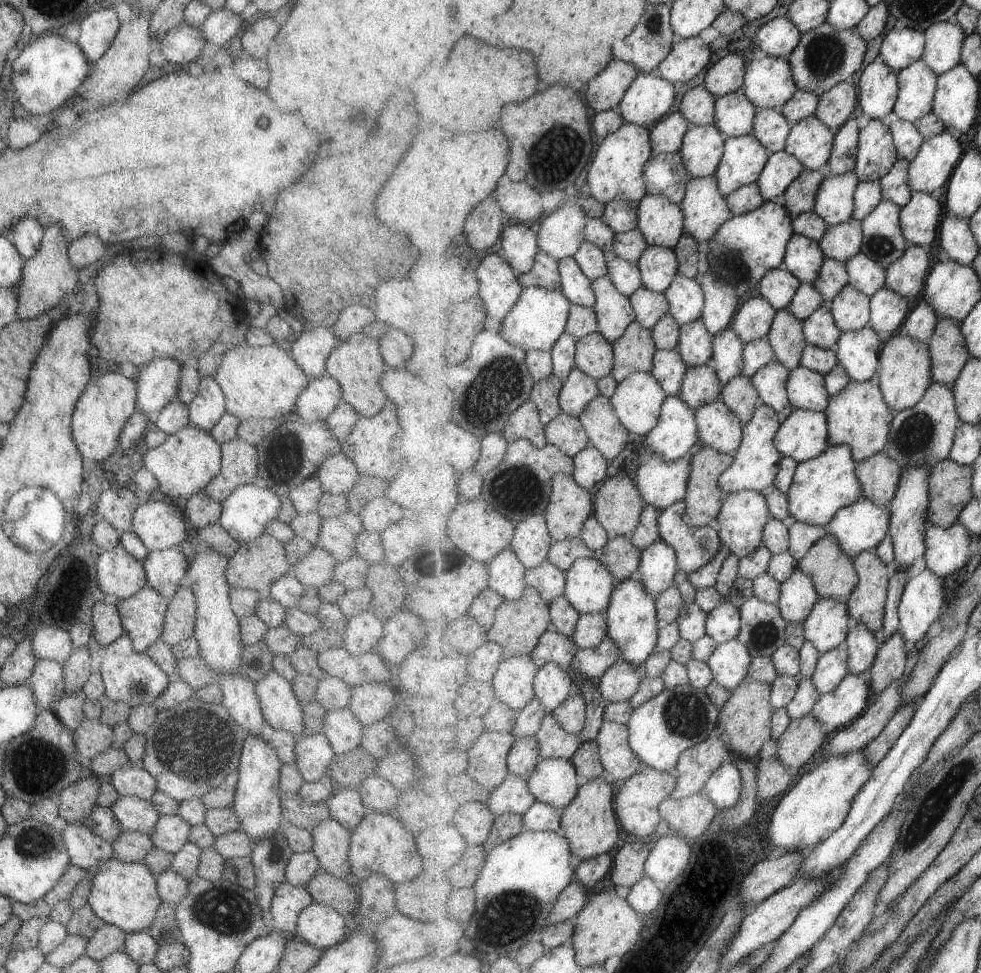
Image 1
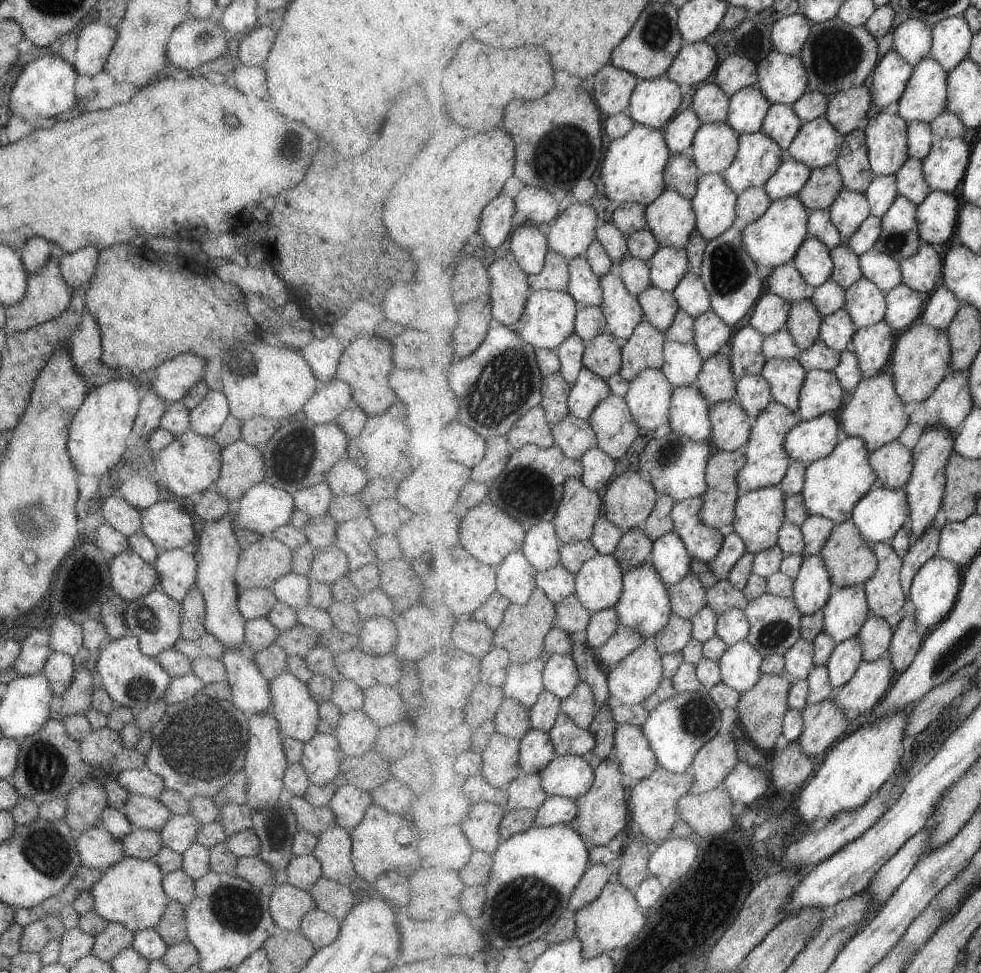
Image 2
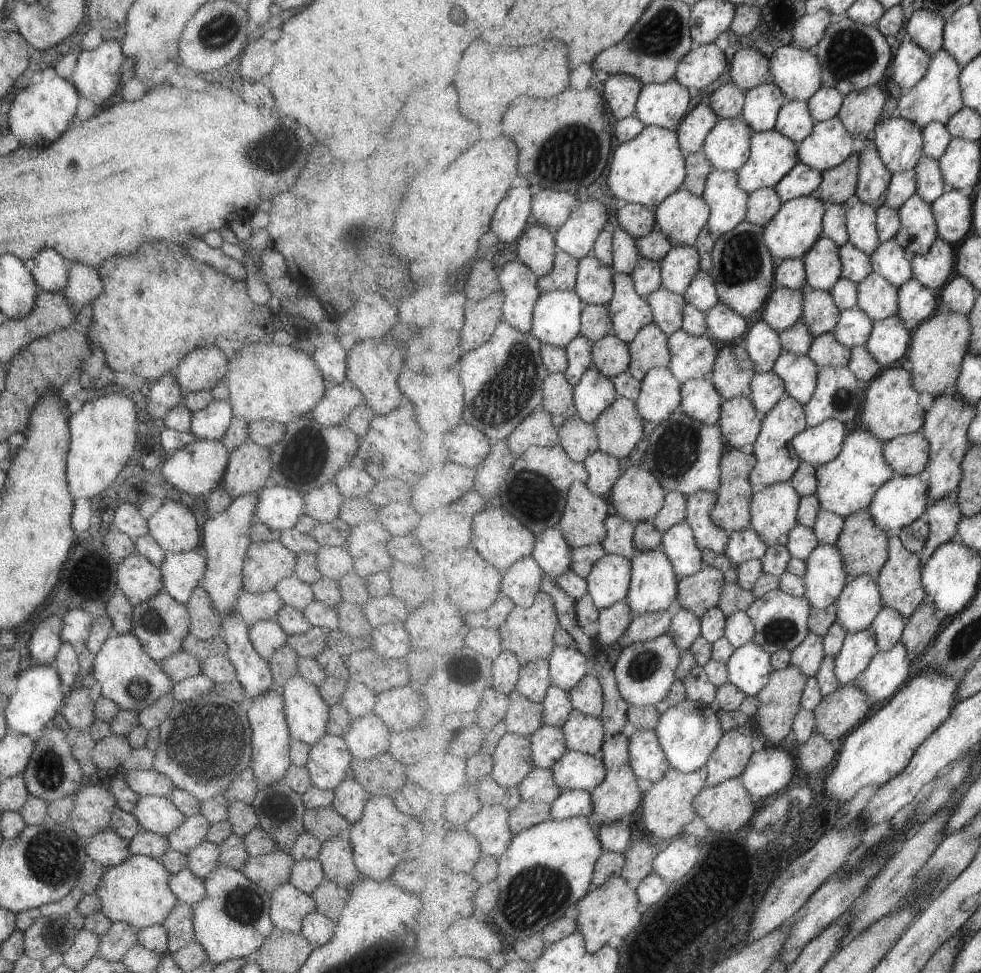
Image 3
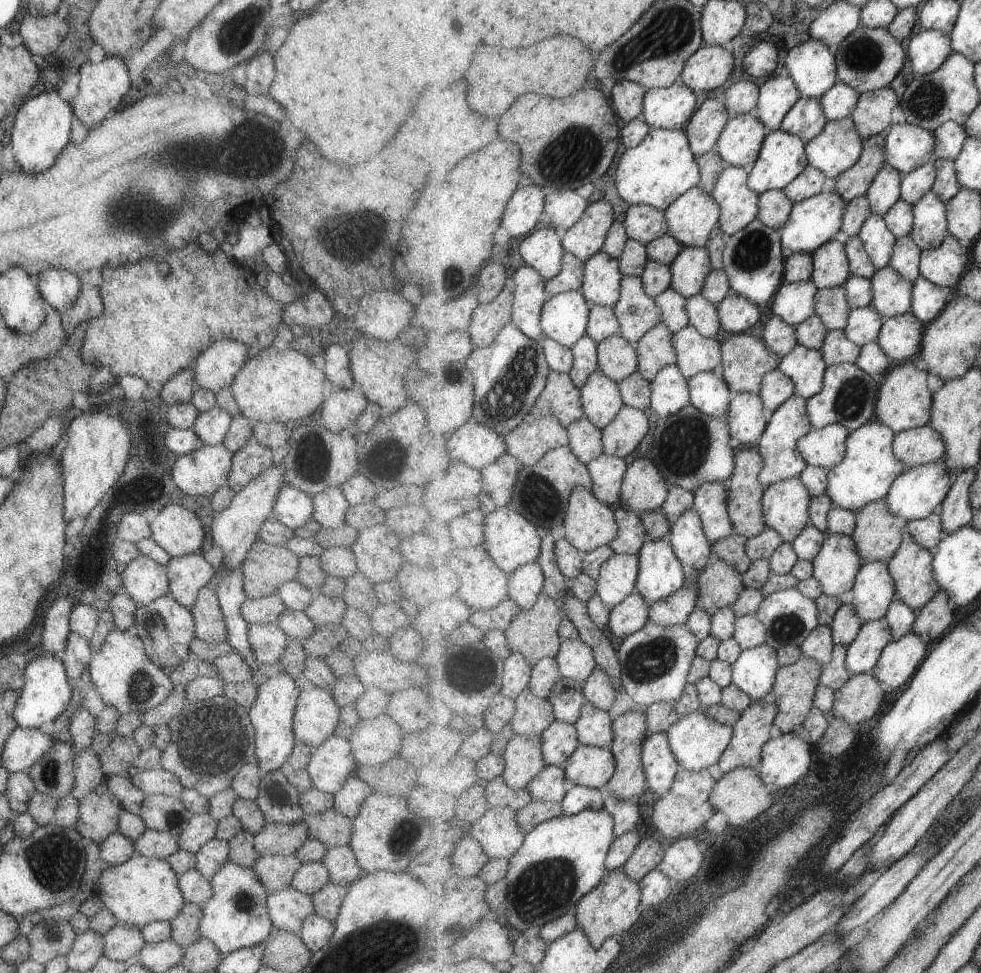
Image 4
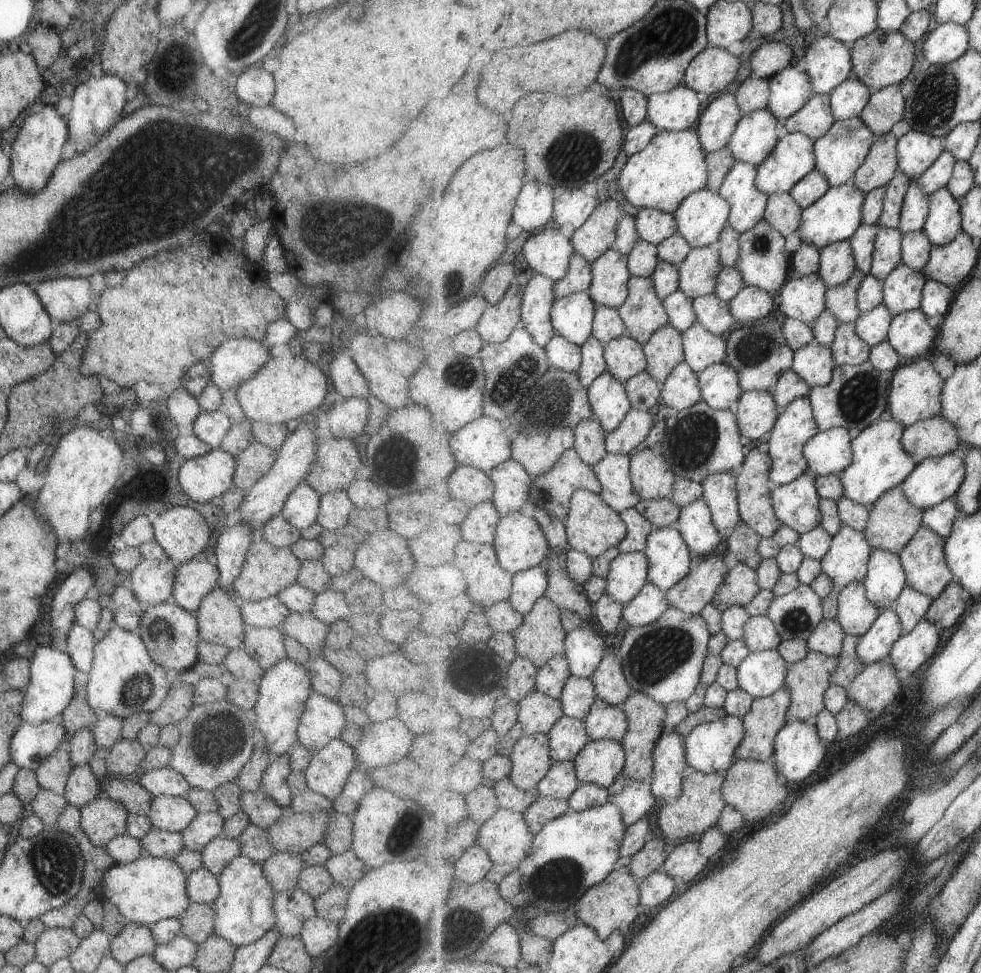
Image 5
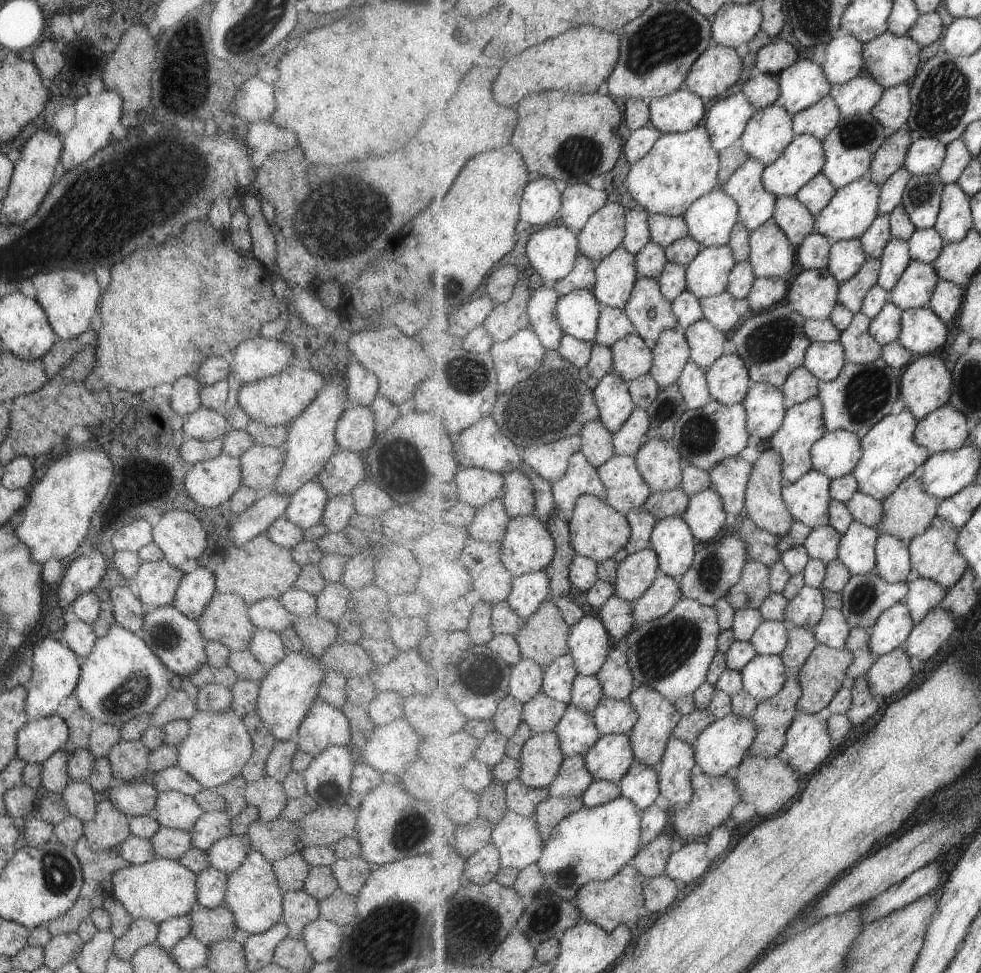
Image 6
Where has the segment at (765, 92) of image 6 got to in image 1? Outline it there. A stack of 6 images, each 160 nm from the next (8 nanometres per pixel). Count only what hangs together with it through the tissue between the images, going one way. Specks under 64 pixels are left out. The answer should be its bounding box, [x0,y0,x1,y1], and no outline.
[679,87,716,125]

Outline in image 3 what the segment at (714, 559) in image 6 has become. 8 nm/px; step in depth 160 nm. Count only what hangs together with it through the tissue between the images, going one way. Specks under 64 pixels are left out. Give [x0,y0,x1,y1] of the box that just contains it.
[621,608,673,648]

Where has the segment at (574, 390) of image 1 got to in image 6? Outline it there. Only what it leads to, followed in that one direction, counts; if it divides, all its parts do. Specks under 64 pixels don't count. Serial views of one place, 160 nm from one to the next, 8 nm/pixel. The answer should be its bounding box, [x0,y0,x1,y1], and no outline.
[594,372,638,433]

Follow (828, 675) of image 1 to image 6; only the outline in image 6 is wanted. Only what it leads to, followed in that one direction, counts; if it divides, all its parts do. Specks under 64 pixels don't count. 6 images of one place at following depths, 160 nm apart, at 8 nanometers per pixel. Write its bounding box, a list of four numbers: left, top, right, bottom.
[870,603,916,657]

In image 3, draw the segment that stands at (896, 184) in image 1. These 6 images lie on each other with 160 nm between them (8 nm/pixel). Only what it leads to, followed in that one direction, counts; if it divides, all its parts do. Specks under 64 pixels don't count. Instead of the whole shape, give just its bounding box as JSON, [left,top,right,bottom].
[915,155,949,203]

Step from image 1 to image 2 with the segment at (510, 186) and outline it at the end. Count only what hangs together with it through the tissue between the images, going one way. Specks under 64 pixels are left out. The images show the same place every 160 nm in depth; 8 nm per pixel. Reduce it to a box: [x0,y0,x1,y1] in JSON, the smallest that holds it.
[515,184,561,228]

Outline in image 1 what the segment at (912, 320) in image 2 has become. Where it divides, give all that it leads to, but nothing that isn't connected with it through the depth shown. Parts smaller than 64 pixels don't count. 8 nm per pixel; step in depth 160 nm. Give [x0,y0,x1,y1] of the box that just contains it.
[869,286,909,335]

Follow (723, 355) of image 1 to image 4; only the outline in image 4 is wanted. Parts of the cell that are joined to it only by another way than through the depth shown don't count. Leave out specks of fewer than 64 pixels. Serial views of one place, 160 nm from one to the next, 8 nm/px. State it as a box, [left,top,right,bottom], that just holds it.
[762,315,800,357]

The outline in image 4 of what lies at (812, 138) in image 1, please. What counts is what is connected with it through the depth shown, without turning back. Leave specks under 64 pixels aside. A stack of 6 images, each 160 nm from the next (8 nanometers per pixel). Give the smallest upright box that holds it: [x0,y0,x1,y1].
[806,116,864,180]

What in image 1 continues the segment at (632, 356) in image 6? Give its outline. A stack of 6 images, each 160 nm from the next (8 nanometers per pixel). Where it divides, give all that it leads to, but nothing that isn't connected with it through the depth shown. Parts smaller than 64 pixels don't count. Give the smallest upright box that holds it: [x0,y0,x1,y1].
[576,333,615,380]

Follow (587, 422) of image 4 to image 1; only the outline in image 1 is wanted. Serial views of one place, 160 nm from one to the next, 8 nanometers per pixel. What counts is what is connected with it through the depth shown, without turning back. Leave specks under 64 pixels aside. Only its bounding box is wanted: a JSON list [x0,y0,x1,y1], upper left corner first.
[546,412,591,457]

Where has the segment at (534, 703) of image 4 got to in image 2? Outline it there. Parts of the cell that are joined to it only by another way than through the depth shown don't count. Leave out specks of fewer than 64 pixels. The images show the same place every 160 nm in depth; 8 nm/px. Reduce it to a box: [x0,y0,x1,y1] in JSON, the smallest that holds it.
[497,698,533,738]

